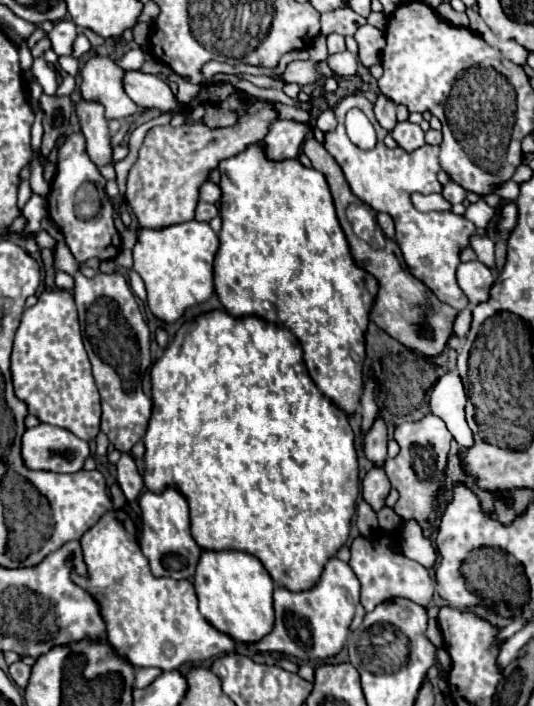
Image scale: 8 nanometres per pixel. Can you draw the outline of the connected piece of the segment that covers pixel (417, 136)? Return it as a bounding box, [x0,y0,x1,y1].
[390,122,424,152]

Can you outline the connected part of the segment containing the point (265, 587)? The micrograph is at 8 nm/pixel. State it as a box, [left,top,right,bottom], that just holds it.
[194,550,274,642]

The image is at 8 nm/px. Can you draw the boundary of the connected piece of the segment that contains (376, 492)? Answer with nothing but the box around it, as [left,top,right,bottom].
[362,468,390,512]

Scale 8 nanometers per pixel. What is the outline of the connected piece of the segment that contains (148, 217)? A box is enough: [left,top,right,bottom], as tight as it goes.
[126,98,278,228]

